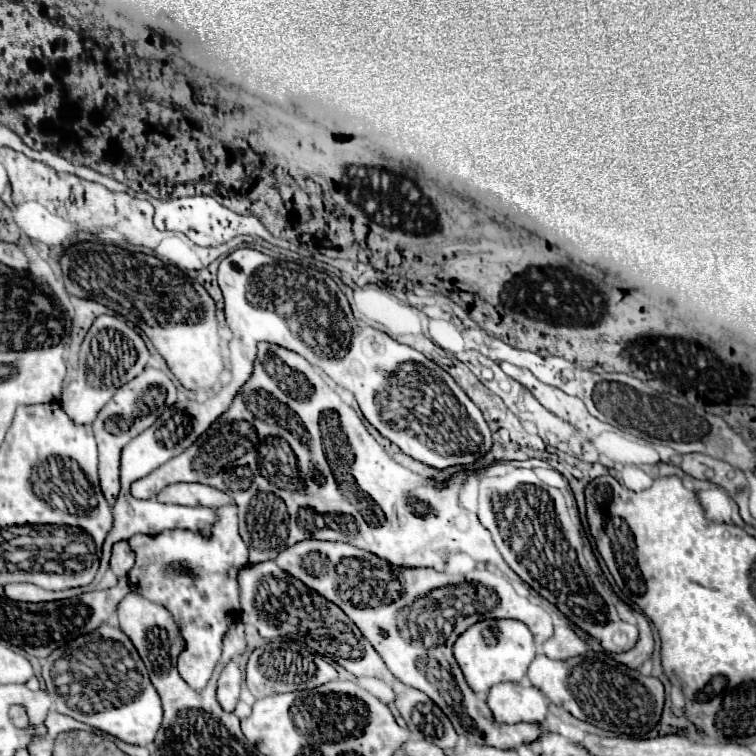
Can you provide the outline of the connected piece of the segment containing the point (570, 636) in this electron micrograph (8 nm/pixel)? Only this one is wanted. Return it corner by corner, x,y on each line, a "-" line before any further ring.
558,626
554,636
542,646
542,652
552,660
568,660
584,656
588,652
588,644
570,626

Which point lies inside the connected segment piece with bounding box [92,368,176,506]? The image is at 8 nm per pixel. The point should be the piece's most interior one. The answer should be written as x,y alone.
135,406

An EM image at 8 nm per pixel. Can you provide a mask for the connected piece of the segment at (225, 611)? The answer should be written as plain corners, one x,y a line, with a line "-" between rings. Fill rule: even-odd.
234,506
218,508
218,526
214,526
210,538
202,538
200,534
188,530
166,530
156,536
134,536
130,538
130,548
136,552
136,564
130,570
128,578
138,594
148,598
150,602
162,604
174,616
174,622
186,640
186,650
178,658
178,670
182,678
194,688
202,690
222,652
222,636
228,626
234,622
236,614
240,616
240,602
238,602
238,572
248,564
246,554
248,546
242,542
238,534
238,516

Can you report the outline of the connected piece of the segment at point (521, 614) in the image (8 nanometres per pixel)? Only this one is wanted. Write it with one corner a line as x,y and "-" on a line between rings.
314,538
282,550
276,562
290,576
302,580
326,600
340,606
360,628
364,638
374,646
394,678
428,694
450,718
460,736
476,744
510,750
532,742
538,734
542,734
538,724
496,722
486,700
480,700
470,690
452,656
456,638
472,624
490,618
512,618
524,622
538,646
552,636
550,614
532,604
528,598
518,596
502,574
474,570
466,576
450,576
432,568
392,566
376,554
360,550
352,544
322,542

